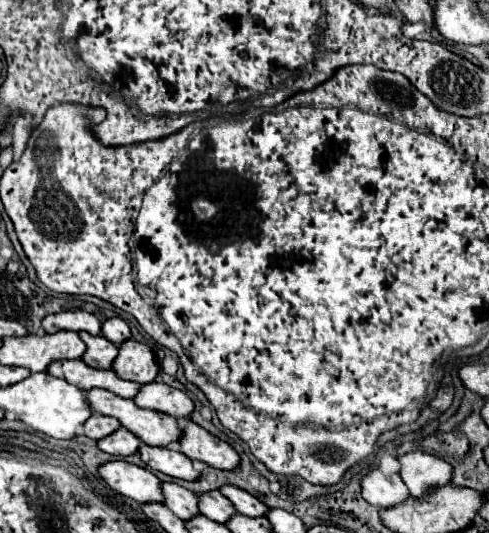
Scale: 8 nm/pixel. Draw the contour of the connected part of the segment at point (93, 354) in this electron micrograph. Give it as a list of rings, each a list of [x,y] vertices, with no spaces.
[[[81,332],[79,336],[87,344],[87,352],[83,354],[83,360],[87,362],[87,366],[109,370],[113,366],[113,358],[117,358],[119,354],[119,346],[109,342],[103,336],[91,336],[85,332]]]

